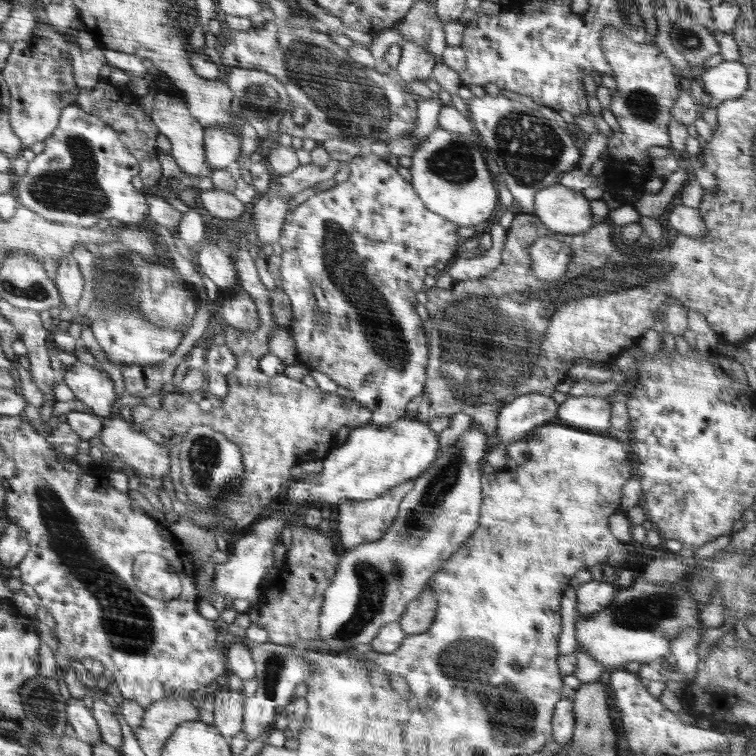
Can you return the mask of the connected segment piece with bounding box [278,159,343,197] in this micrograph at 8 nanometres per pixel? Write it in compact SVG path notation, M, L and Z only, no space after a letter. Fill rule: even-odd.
M331 159L326 166L317 166L316 164L304 164L296 168L289 174L282 175L278 179L278 191L282 197L294 196L302 192L305 188L310 188L317 182L332 179L337 171L343 166L342 161Z

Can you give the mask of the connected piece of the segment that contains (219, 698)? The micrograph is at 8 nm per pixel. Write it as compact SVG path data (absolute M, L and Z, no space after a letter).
M220 689L215 692L214 726L230 742L232 737L242 731L244 718L244 690L234 692Z

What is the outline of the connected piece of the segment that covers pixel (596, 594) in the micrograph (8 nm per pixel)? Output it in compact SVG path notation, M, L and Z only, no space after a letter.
M598 580L575 585L578 619L604 610L613 600L617 589L619 588L616 584L598 582Z

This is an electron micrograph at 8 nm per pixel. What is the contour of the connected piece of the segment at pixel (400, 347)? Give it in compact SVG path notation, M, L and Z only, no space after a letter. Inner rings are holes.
M367 152L355 157L348 162L350 177L346 182L337 183L334 187L320 192L316 204L300 204L292 211L288 211L281 225L282 232L278 243L283 252L279 268L282 279L282 288L290 299L292 310L292 322L288 328L294 339L298 353L298 362L310 370L322 372L337 382L340 386L348 388L352 398L358 404L370 408L371 422L376 425L390 425L398 421L407 410L407 404L418 395L422 395L427 379L426 365L428 358L427 338L424 334L423 321L416 312L416 294L424 288L424 276L426 268L434 266L445 260L453 261L456 250L462 244L458 238L458 223L444 219L426 208L422 199L416 194L410 182L404 180L397 169L391 166L387 160L381 159L374 153Z

